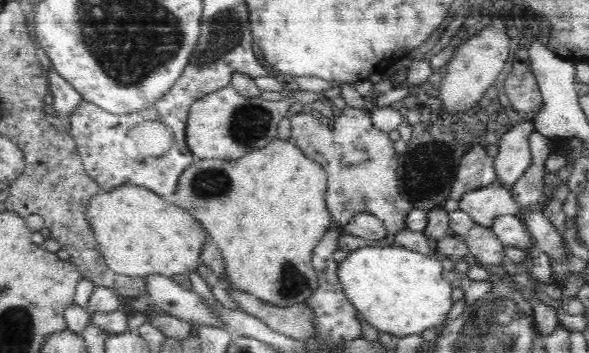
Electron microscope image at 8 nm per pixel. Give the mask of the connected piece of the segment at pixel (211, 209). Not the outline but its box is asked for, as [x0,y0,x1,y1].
[163,141,331,307]

